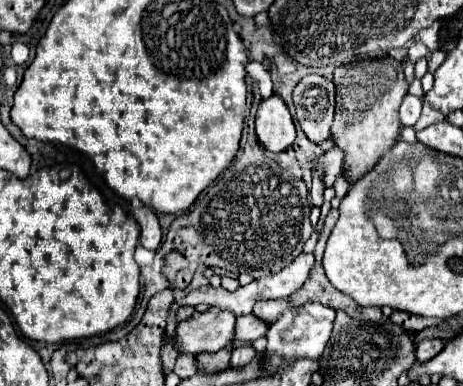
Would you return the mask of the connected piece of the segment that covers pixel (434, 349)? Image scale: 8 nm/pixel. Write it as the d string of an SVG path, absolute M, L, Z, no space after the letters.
M422 339L416 345L416 359L420 363L426 363L428 359L436 357L442 349L444 349L444 341L440 341L440 339Z

